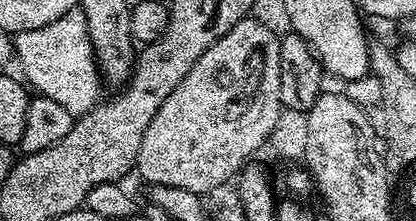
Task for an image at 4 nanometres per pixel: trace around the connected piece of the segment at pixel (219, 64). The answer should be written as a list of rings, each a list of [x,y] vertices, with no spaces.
[[[247,16],[244,20],[240,20],[240,24],[236,24],[224,36],[220,36],[220,40],[216,40],[216,44],[212,44],[212,48],[208,48],[208,52],[204,52],[204,56],[200,56],[200,60],[196,60],[196,64],[192,64],[192,72],[188,72],[188,76],[184,76],[184,80],[180,80],[180,84],[176,84],[176,89],[172,91],[172,96],[168,96],[168,100],[164,100],[164,104],[160,104],[160,112],[156,112],[156,116],[152,116],[152,120],[148,124],[148,128],[144,132],[144,140],[140,144],[140,152],[136,163],[136,174],[146,181],[150,186],[154,185],[171,185],[177,188],[186,188],[190,192],[194,192],[201,196],[206,196],[210,190],[219,187],[226,181],[233,179],[238,171],[255,157],[254,154],[262,145],[266,146],[270,141],[270,135],[277,128],[277,120],[283,112],[280,100],[280,42],[279,35],[274,35],[270,31],[270,26],[266,22],[257,22],[254,16]]]

